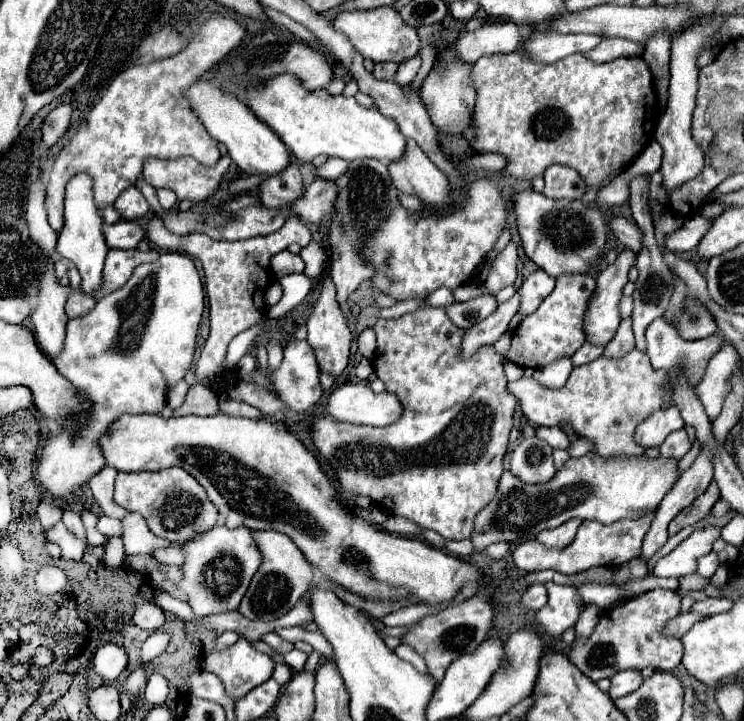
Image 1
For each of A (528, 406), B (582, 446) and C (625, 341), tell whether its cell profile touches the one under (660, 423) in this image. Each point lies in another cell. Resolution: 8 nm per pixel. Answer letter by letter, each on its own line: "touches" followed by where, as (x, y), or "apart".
A: touches (640, 423)
B: apart
C: apart

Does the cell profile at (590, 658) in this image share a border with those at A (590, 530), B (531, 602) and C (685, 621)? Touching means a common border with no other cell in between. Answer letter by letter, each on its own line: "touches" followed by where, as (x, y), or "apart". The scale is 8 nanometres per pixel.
A: apart
B: apart
C: touches (667, 626)

